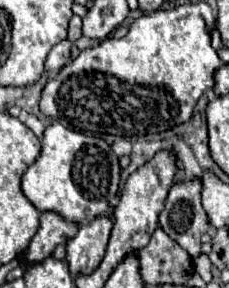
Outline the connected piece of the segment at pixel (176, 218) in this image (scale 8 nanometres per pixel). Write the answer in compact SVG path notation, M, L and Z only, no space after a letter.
M192 178L176 182L160 214L160 228L178 242L192 258L200 256L200 236L210 230L208 214L200 204L202 182Z

